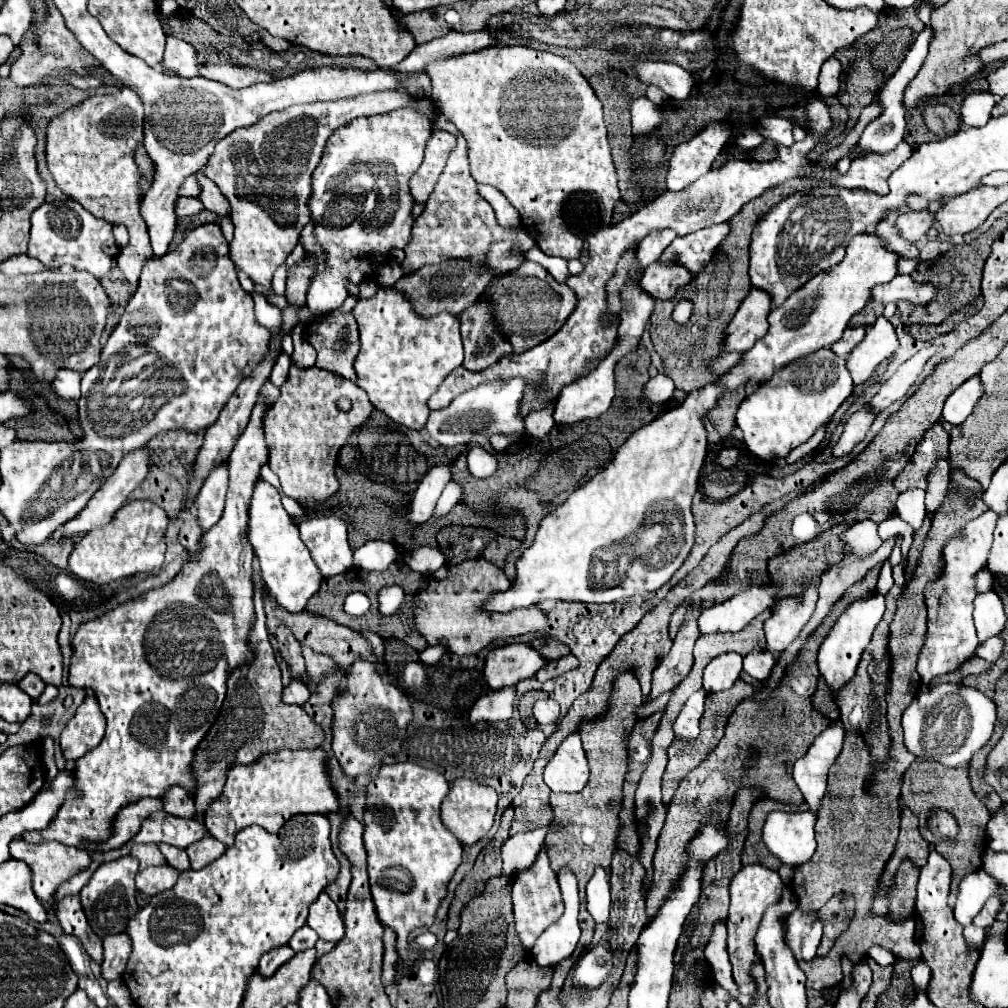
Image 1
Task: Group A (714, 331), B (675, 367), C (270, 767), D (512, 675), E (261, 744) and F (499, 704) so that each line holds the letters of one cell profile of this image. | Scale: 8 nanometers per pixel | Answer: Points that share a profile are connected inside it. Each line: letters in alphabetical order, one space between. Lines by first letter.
A B
C
D
E
F

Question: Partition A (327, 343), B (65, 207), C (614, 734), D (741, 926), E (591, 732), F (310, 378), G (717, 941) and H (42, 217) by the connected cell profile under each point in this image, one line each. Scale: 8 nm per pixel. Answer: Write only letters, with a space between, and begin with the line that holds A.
A
B H
C E
D
F
G

